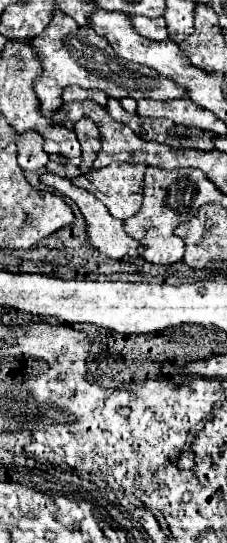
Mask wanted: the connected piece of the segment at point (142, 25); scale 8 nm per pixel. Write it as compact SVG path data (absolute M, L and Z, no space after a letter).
M133 16L133 26L139 30L141 36L149 38L149 40L167 40L167 26L165 26L165 18L145 18L145 16Z

